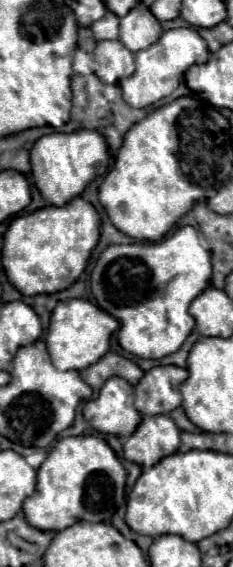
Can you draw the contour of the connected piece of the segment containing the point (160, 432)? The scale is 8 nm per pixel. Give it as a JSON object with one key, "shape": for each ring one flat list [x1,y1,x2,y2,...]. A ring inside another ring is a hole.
{"shape":[[168,414,146,416,124,442,124,458,142,468,152,468,160,458,174,454,178,446,180,430]]}

